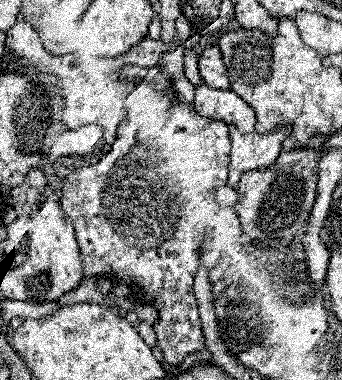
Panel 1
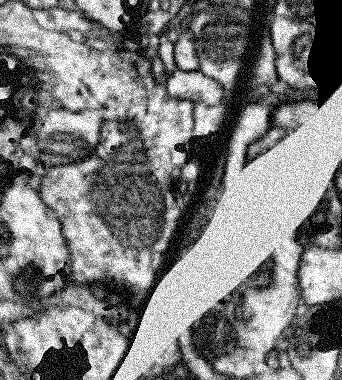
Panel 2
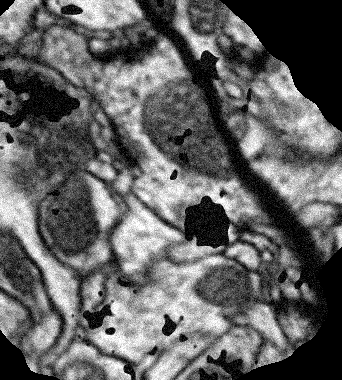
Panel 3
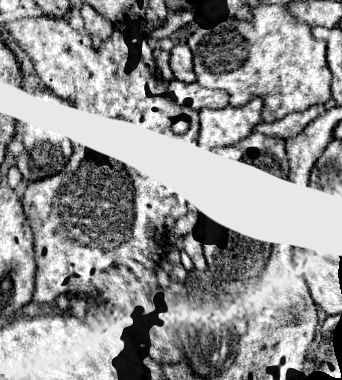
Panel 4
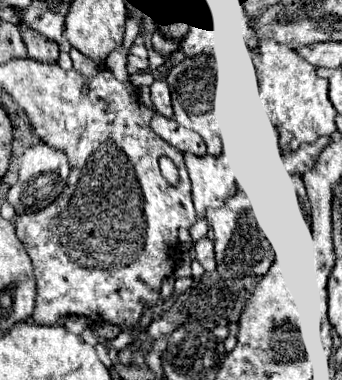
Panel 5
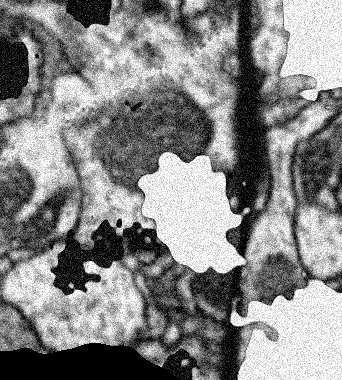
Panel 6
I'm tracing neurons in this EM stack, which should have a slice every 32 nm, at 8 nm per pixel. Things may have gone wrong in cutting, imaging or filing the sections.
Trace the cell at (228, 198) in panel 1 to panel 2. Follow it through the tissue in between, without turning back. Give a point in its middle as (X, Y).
(190, 172)

